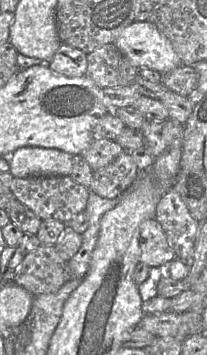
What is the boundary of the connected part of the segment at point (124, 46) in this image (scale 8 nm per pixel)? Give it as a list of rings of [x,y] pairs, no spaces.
[[[148,20],[133,21],[114,43],[137,68],[147,67],[163,74],[182,65],[170,40]]]

